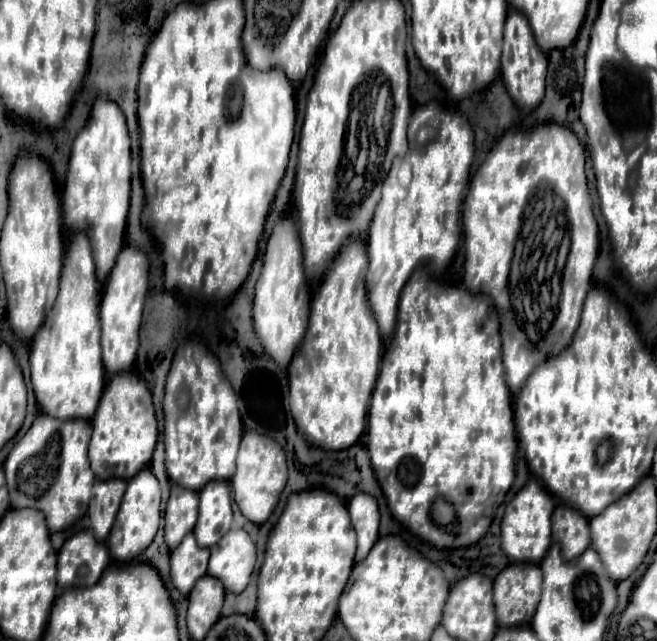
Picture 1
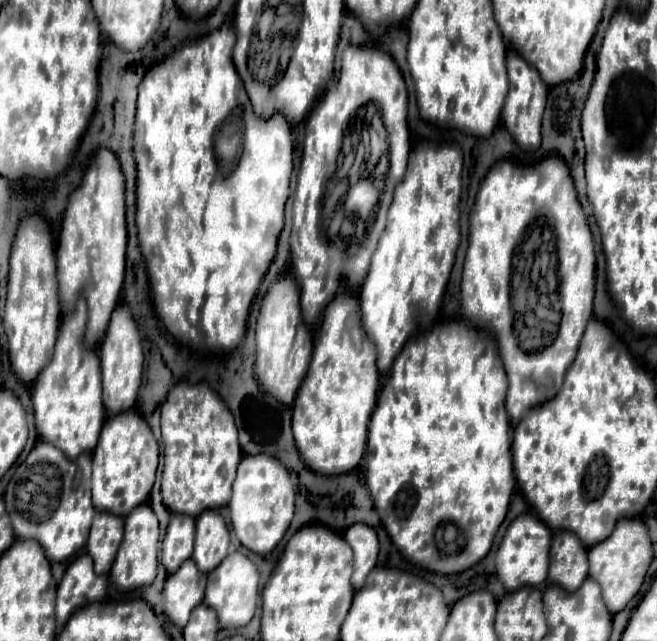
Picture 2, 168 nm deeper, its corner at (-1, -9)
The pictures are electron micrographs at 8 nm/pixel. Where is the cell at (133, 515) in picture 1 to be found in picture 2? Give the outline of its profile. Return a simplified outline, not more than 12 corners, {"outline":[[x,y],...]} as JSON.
{"outline":[[143,503],[125,519],[111,583],[127,593],[157,575],[159,523]]}

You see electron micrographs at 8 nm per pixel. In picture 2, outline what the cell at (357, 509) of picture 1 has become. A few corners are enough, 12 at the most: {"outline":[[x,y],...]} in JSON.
{"outline":[[361,523],[343,539],[355,553],[353,589],[377,565],[377,533]]}

